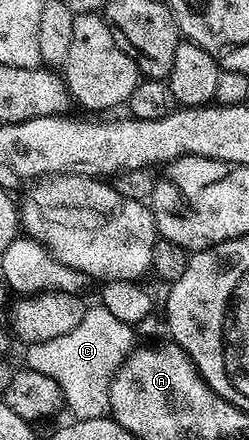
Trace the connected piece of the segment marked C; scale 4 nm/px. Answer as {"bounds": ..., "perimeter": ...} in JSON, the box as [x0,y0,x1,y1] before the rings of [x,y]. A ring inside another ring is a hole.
{"bounds":[27,305,134,420],"perimeter":[[[107,305],[89,306],[74,329],[50,341],[27,346],[27,368],[43,373],[60,386],[63,406],[73,420],[103,419],[109,414],[110,385],[124,358],[134,350],[132,343],[133,324],[123,323],[110,313]]]}

